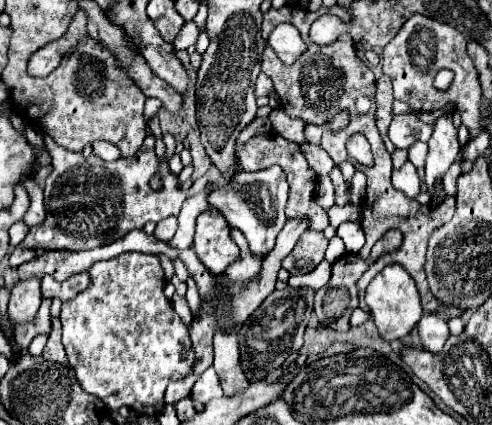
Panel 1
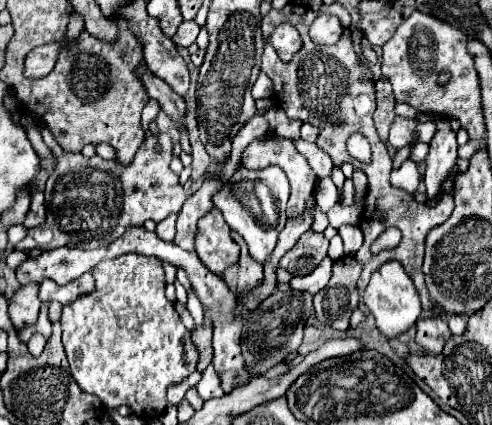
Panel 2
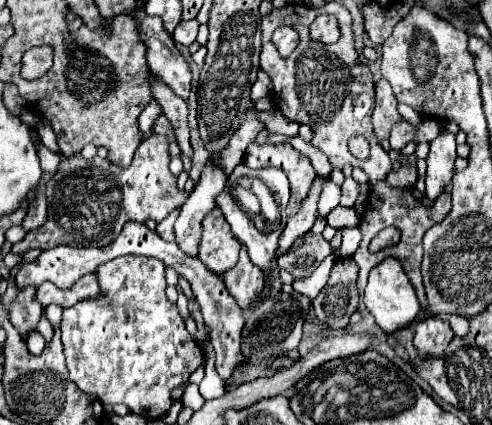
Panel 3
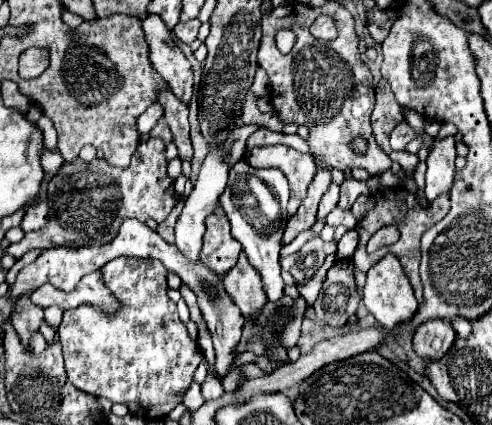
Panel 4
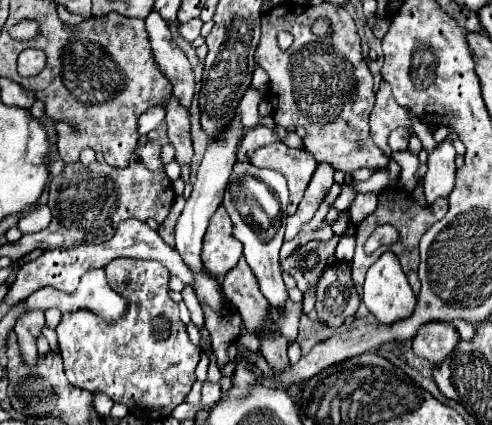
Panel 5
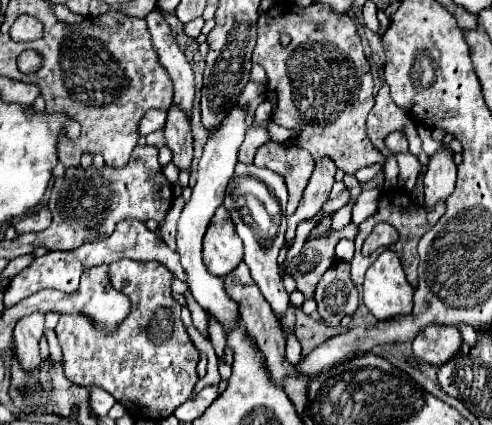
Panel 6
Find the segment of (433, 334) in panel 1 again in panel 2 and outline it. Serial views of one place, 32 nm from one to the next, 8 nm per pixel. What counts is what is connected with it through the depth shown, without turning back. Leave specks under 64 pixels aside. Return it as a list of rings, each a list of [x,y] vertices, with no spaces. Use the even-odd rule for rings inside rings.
[[[424,316],[416,322],[416,344],[422,354],[440,354],[450,338],[452,332],[442,316]]]

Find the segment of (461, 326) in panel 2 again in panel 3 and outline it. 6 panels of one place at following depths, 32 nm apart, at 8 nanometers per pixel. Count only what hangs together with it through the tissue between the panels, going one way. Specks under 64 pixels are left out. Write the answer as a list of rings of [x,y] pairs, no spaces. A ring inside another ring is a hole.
[[[450,316],[448,322],[450,322],[452,330],[456,332],[456,336],[464,336],[464,334],[470,332],[470,322],[468,322],[468,318],[462,318],[462,316]]]

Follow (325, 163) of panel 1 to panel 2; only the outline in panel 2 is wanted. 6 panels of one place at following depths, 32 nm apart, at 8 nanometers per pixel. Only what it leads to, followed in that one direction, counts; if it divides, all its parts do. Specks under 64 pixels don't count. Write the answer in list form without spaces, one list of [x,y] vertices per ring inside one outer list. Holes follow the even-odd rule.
[[[303,139],[294,141],[294,143],[298,152],[308,160],[317,178],[321,179],[330,176],[334,165],[330,157],[323,150],[318,148],[315,143],[310,143]]]

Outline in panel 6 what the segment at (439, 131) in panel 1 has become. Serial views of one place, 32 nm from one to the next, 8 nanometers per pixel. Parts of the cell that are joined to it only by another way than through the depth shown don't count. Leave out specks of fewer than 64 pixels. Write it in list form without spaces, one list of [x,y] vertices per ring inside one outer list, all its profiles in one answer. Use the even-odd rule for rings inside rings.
[[[444,146],[430,156],[428,170],[424,172],[424,208],[430,212],[438,202],[446,202],[454,192],[454,182],[456,164],[452,162],[452,150]]]

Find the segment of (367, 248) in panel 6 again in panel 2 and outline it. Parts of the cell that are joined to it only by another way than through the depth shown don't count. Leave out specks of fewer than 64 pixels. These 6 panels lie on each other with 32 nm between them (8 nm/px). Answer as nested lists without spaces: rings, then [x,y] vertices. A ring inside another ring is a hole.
[[[387,228],[372,242],[371,252],[378,254],[386,248],[394,248],[396,244],[400,244],[400,230],[398,228]]]

